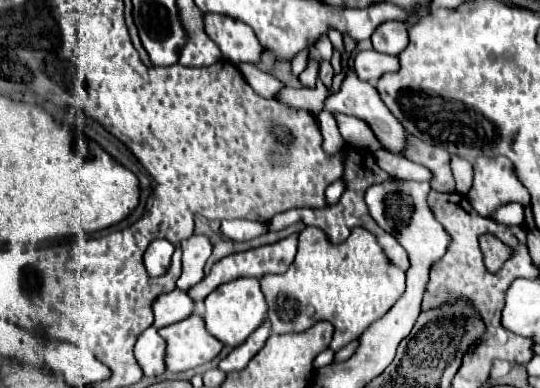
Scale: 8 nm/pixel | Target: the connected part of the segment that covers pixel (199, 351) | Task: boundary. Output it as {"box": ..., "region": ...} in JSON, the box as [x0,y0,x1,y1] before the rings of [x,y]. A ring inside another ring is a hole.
{"box":[160,314,224,372],"region":[[[198,314],[162,328],[160,336],[166,340],[166,366],[170,372],[186,372],[206,364],[224,348],[220,340],[206,332]]]}

